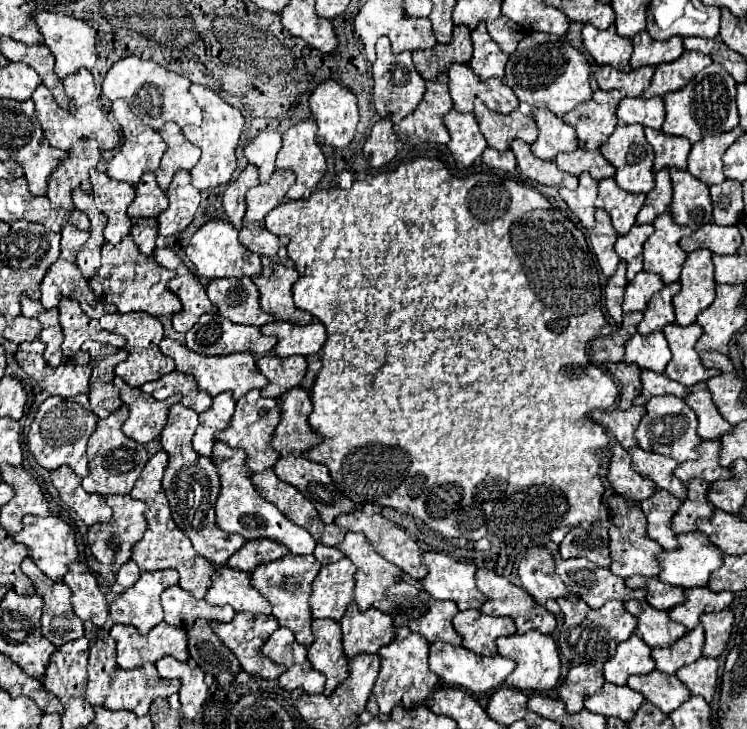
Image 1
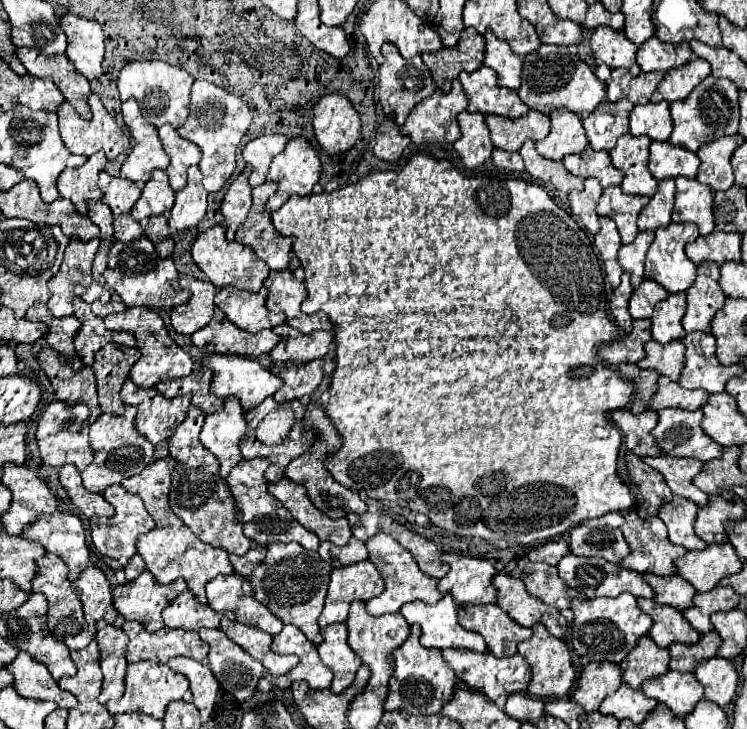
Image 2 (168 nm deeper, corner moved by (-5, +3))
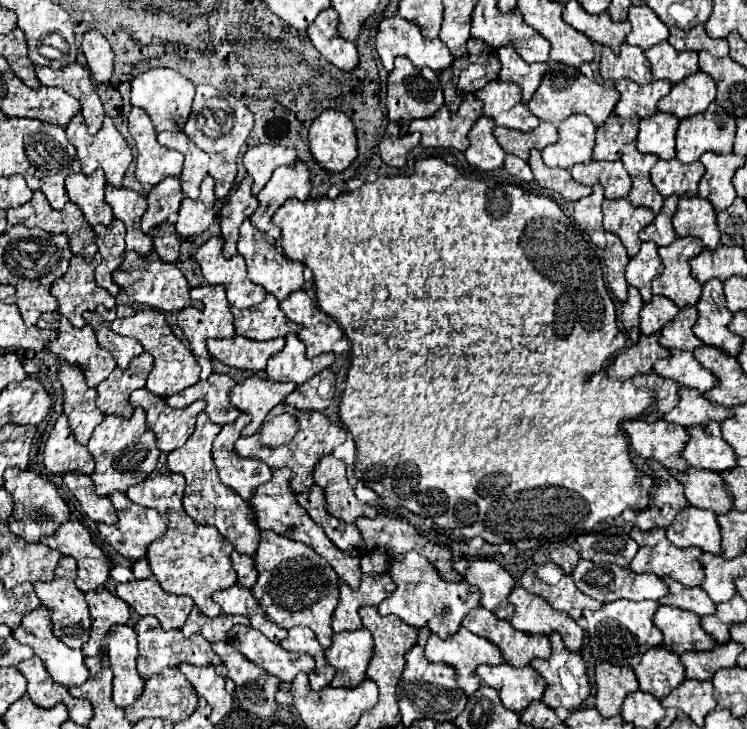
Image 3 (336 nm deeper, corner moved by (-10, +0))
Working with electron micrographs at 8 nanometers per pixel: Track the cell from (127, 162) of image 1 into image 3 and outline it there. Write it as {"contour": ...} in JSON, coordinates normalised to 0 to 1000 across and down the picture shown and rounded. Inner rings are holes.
{"contour":[[[177,148],[171,159],[171,181],[179,189],[185,217],[182,217],[182,244],[190,252],[212,252],[225,241],[241,241],[246,228],[246,214],[238,206],[228,206],[212,198],[209,178],[201,159],[190,148]]]}

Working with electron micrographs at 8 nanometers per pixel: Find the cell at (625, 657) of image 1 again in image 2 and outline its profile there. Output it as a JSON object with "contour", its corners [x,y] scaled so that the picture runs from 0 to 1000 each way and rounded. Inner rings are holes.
{"contour":[[[858,874],[845,896],[829,909],[834,920],[834,934],[842,942],[855,945],[863,931],[882,929],[896,920],[896,893],[880,888],[871,874]]]}

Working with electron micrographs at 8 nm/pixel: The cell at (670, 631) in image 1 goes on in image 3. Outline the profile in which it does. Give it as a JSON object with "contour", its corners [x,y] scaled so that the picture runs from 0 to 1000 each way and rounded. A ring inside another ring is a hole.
{"contour":[[[884,831],[876,856],[889,870],[889,889],[908,900],[921,892],[953,892],[959,886],[959,878],[942,867],[937,845],[929,840]]]}

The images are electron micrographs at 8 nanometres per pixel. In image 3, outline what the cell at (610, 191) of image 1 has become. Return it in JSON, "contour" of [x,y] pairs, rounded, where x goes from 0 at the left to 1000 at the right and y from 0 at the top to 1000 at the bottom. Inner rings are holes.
{"contour":[[[838,272],[830,274],[809,274],[809,316],[827,324],[841,346],[841,351],[851,351],[857,343],[854,318],[876,302],[876,291],[867,285],[851,285]]]}

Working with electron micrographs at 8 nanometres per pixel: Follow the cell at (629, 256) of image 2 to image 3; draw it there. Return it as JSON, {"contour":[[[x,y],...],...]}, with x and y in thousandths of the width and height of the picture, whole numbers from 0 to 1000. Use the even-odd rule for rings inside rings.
{"contour":[[[862,332],[857,346],[843,354],[838,365],[838,384],[843,392],[854,395],[862,414],[873,409],[873,384],[886,373],[886,357],[881,351],[881,340],[873,332]]]}

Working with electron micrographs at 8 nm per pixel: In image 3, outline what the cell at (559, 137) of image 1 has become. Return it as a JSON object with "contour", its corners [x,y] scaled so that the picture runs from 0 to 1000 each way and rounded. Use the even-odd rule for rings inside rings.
{"contour":[[[763,159],[747,170],[750,192],[728,203],[728,222],[739,230],[766,230],[774,222],[787,225],[793,219],[795,181],[798,173],[784,159]]]}

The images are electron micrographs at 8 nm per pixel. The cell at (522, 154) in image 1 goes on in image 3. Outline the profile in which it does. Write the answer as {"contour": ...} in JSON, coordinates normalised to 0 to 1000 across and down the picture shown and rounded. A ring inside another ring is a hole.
{"contour":[[[720,206],[710,211],[710,219],[707,219],[707,222],[710,222],[710,228],[712,228],[712,236],[715,236],[718,250],[720,250],[726,258],[734,258],[734,261],[747,263],[752,272],[758,272],[758,274],[763,274],[763,277],[771,277],[771,274],[793,266],[793,258],[768,250],[768,244],[763,241],[760,233],[731,228]]]}

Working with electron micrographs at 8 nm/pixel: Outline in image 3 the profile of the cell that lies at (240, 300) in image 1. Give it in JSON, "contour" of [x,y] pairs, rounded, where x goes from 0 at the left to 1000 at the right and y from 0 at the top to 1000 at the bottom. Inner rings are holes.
{"contour":[[[359,403],[356,412],[343,422],[335,425],[311,422],[311,431],[316,458],[335,466],[364,466],[372,461],[383,461],[386,455],[394,458],[402,455],[402,444],[383,436],[372,412],[364,403]]]}

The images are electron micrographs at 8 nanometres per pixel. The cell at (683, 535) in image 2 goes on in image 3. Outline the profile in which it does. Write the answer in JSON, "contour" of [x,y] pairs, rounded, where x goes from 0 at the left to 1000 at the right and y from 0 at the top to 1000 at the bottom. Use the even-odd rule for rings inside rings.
{"contour":[[[929,694],[916,697],[900,722],[892,724],[892,735],[908,752],[932,749],[950,760],[967,760],[964,719],[956,702],[937,700]]]}

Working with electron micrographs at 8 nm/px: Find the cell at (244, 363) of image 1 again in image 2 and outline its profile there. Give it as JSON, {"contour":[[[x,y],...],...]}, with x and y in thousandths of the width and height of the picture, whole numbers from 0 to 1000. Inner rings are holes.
{"contour":[[[288,484],[288,487],[280,487],[280,490],[272,487],[269,495],[266,495],[266,501],[285,509],[282,539],[288,539],[296,547],[317,545],[323,550],[323,556],[325,556],[328,564],[333,564],[341,556],[347,556],[355,545],[365,542],[379,528],[379,520],[376,517],[365,514],[347,495],[333,492],[333,490],[325,490],[325,487],[296,487],[296,484]]]}

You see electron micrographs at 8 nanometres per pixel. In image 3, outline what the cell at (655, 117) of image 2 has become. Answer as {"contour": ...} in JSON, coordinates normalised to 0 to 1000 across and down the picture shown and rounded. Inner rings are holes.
{"contour":[[[878,154],[867,165],[857,165],[857,181],[851,189],[851,200],[862,211],[878,211],[884,219],[900,219],[905,214],[905,159]]]}

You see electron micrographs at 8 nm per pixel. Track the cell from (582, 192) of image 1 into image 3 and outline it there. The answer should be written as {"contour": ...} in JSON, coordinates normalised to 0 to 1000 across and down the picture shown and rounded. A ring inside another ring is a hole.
{"contour":[[[803,252],[793,255],[793,266],[768,277],[768,302],[771,307],[790,324],[793,335],[801,340],[811,340],[811,318],[806,313],[806,274],[809,261]]]}

